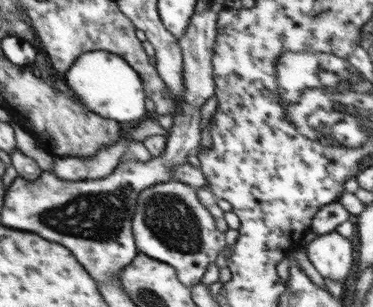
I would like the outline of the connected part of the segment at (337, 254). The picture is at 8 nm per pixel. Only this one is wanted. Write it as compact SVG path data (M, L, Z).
M332 232L318 236L316 240L310 242L304 248L304 251L323 278L331 278L344 284L348 272L354 267L354 246L352 246L352 243L353 241L343 238L338 232Z

